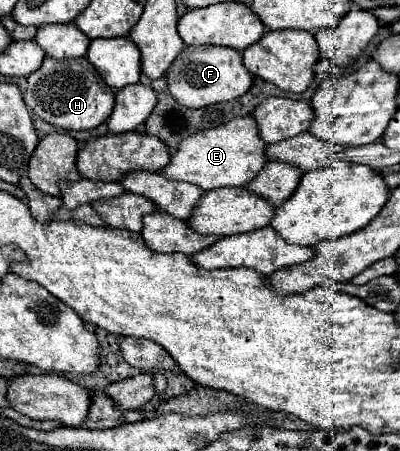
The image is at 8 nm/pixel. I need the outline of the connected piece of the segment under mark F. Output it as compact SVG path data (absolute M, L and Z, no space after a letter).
M184 47L170 65L166 79L172 97L188 109L232 101L244 95L252 85L252 75L244 67L240 51L234 51L230 47Z

